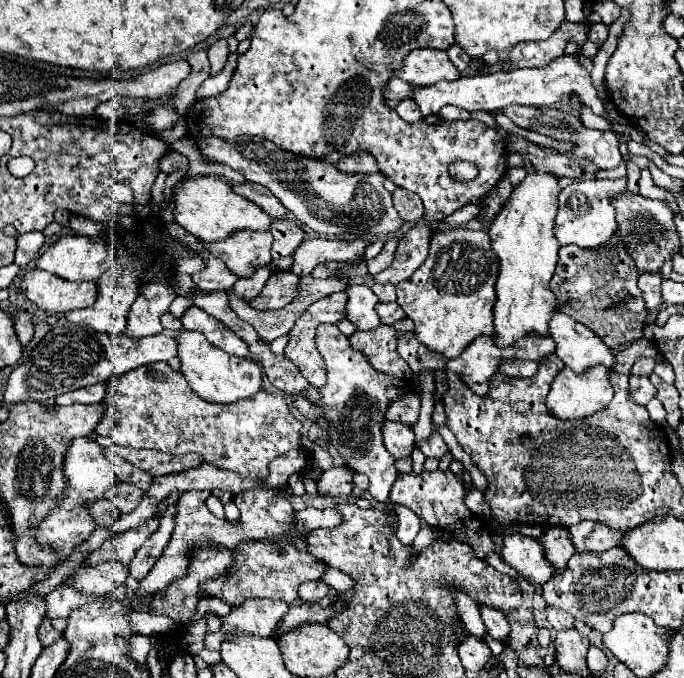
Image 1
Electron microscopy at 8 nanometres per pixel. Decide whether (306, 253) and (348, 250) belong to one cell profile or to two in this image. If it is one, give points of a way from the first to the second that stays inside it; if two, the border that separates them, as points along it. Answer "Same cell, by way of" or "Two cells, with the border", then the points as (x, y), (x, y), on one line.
Same cell, by way of (327, 248)

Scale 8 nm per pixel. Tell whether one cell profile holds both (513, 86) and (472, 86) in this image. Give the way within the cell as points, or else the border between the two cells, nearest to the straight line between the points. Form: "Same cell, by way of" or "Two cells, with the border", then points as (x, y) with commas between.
Same cell, by way of (492, 88)

